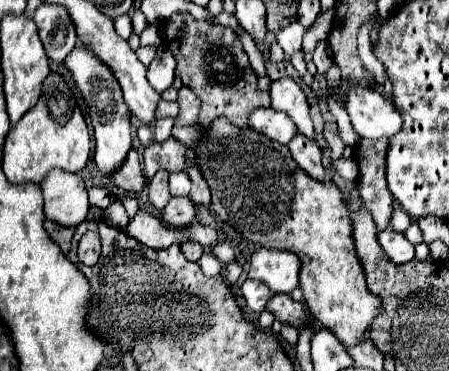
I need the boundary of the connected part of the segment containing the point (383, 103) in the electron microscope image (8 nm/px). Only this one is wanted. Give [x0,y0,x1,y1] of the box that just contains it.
[345,87,403,139]

